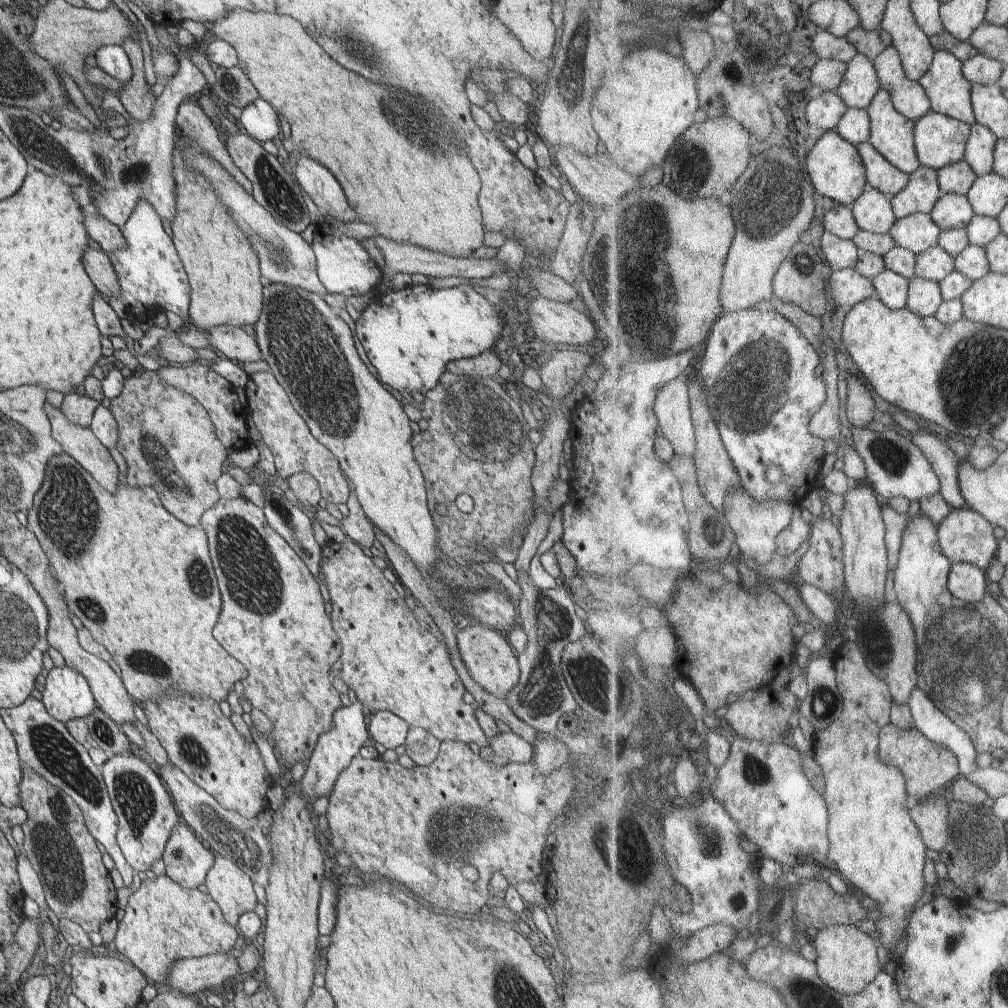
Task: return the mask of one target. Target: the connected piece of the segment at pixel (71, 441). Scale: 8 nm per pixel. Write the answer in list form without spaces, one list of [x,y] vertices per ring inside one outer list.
[[[50,402],[44,403],[44,410],[48,415],[51,424],[51,435],[60,444],[63,451],[66,451],[80,466],[83,466],[102,488],[113,493],[118,484],[118,468],[110,455],[107,446],[104,446],[90,427],[74,424],[66,415]]]

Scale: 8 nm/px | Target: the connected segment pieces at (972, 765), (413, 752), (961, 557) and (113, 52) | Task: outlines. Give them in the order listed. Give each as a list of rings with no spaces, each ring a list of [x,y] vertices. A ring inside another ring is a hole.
[[[920,686],[916,687],[908,703],[915,714],[916,726],[924,732],[926,736],[932,738],[932,740],[940,744],[945,744],[947,747],[956,751],[956,754],[959,754],[963,776],[973,775],[981,769],[980,762],[978,762],[980,751],[971,734],[966,729],[963,729],[949,713],[944,712],[938,706],[937,701],[935,701],[924,688]]]
[[[410,727],[405,742],[405,754],[408,754],[416,765],[431,765],[439,753],[441,741],[432,733],[420,727]]]
[[[968,506],[955,509],[940,525],[941,543],[945,553],[954,562],[968,561],[988,570],[997,561],[1002,542],[997,535],[997,526],[975,508]]]
[[[120,45],[99,48],[92,63],[120,82],[127,83],[132,78],[132,64]]]

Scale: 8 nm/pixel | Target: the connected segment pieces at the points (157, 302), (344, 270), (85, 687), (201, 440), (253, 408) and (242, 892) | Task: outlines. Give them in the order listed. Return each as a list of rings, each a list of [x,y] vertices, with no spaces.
[[[138,199],[130,218],[121,227],[121,232],[127,247],[108,253],[108,256],[115,266],[121,288],[120,300],[127,312],[134,318],[139,314],[153,318],[158,311],[170,310],[186,321],[189,316],[191,286],[172,237],[164,230],[160,215],[149,200]]]
[[[314,238],[311,247],[314,249],[317,258],[317,273],[324,287],[328,292],[344,294],[351,297],[358,294],[366,294],[371,291],[378,291],[378,284],[382,278],[381,269],[368,252],[360,245],[356,238]]]
[[[68,665],[54,667],[46,680],[41,701],[57,721],[85,719],[97,707],[86,679]]]
[[[135,372],[125,379],[122,392],[111,400],[109,407],[118,425],[118,440],[115,444],[127,464],[127,480],[130,485],[155,488],[164,508],[174,514],[176,502],[188,508],[198,504],[198,514],[211,509],[219,500],[216,480],[222,474],[222,463],[228,450],[215,431],[211,416],[203,404],[178,387],[168,384],[156,372]]]
[[[259,372],[249,375],[245,386],[248,415],[256,423],[265,444],[271,450],[277,468],[277,477],[285,481],[289,476],[308,473],[314,476],[324,500],[344,504],[349,488],[338,459],[311,433],[304,419],[296,410],[282,385],[272,373]]]
[[[218,855],[204,882],[226,922],[235,927],[242,913],[255,910],[257,899],[252,884],[238,864],[222,855]]]

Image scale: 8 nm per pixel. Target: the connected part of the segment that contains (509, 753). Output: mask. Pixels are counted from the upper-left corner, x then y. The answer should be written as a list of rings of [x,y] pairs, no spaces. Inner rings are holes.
[[[513,732],[497,733],[490,737],[488,744],[500,758],[508,758],[512,763],[533,762],[534,747]]]

